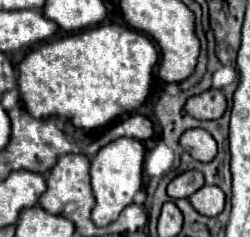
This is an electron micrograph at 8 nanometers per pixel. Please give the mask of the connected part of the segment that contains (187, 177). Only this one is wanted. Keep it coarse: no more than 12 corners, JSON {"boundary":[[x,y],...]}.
{"boundary":[[197,170],[179,174],[167,186],[167,194],[189,198],[205,186]]}

